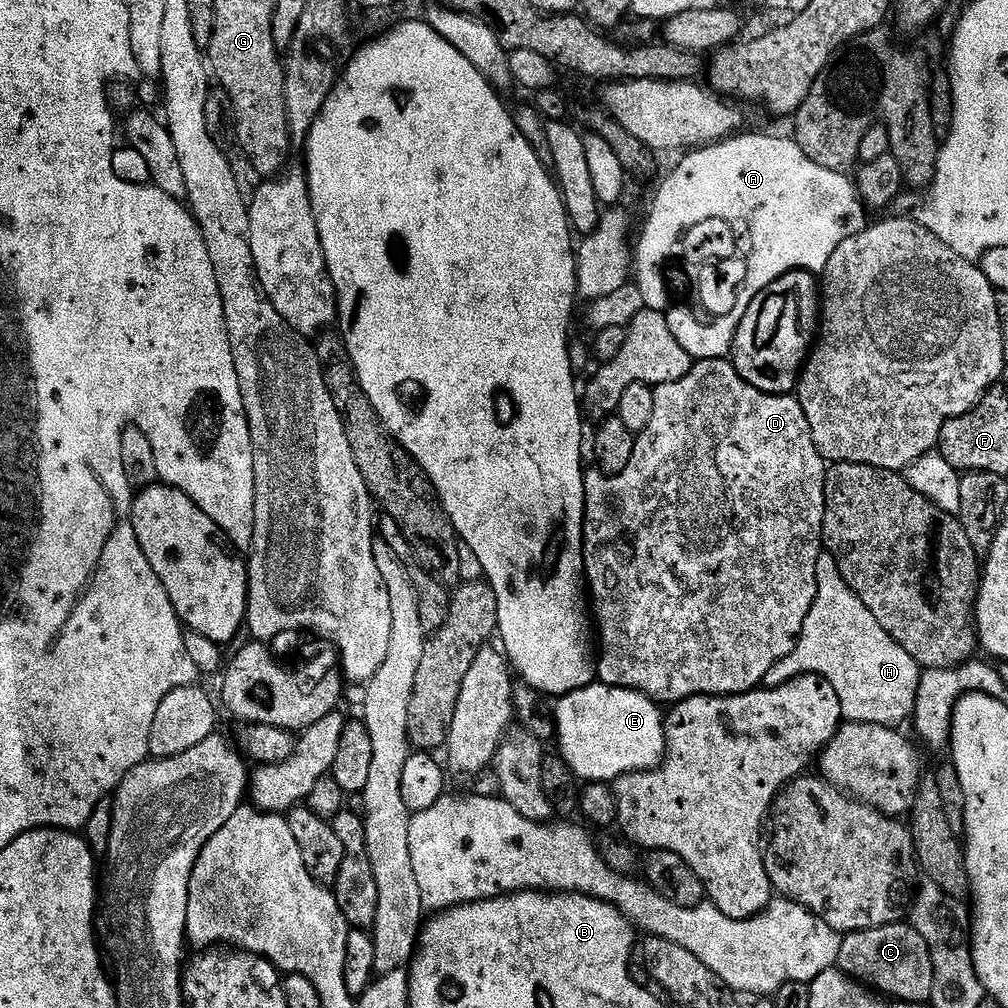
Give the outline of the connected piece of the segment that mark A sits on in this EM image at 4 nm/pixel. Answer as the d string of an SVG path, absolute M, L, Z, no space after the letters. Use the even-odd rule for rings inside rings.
M737 134L729 139L720 141L719 144L710 144L701 146L695 150L689 151L683 157L684 161L665 178L660 184L660 189L656 192L656 197L652 200L652 209L648 212L648 221L644 224L644 233L640 236L640 245L634 248L634 276L638 281L638 285L642 292L642 298L645 299L646 305L656 312L660 312L666 318L666 326L670 326L670 334L674 334L674 338L678 338L678 342L682 342L682 350L686 350L696 360L723 360L732 351L732 339L736 336L736 327L742 322L742 318L746 314L746 310L750 306L750 302L754 302L754 298L758 293L768 289L774 281L782 278L788 272L802 271L811 272L813 274L823 273L826 262L830 262L830 254L834 254L834 250L848 236L856 236L864 231L866 227L866 219L864 220L864 212L866 213L866 205L860 199L860 193L856 191L855 183L845 173L835 172L834 170L826 170L826 166L818 166L818 162L810 162L810 158L806 158L806 154L799 146L796 145L795 139L784 136L744 136L745 134ZM732 214L740 214L744 220L748 220L748 238L746 238L746 252L750 254L750 264L746 260L742 260L742 264L724 264L722 268L726 268L724 272L706 272L704 274L704 282L702 280L702 268L660 268L660 264L664 262L664 258L668 256L668 252L672 250L672 240L678 238L678 234L694 224L700 222L704 218L716 218L716 216L726 216L732 218ZM702 312L716 312L720 318L716 318L718 326L712 328L700 328L692 322L702 324Z

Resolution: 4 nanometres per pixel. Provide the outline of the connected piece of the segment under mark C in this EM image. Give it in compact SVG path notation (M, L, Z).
M901 922L899 924L887 924L861 932L849 932L841 939L838 958L836 959L839 971L853 980L891 998L893 1001L905 1000L908 1004L927 1005L932 998L934 986L934 962L930 954L930 946L926 946L926 938L918 934L911 923Z

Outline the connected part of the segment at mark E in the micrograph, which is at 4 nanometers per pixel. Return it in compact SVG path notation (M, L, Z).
M593 682L559 697L554 704L556 718L555 739L560 740L558 754L568 763L580 782L614 782L631 772L649 772L664 763L668 750L666 716L653 697L632 688L615 688L609 684Z

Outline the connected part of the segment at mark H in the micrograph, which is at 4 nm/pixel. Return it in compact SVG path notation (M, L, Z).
M821 551L818 558L818 590L814 606L810 606L810 614L804 623L802 634L790 654L782 658L766 674L764 684L769 688L776 688L780 684L792 680L795 676L804 676L808 672L815 672L818 676L824 676L834 686L838 694L838 702L842 702L842 714L844 720L854 724L877 724L878 726L900 726L900 723L911 721L912 711L916 705L918 694L918 682L922 671L916 659L895 640L891 634L870 614L870 610L854 594L854 590L842 578L840 567L836 565L831 552Z

